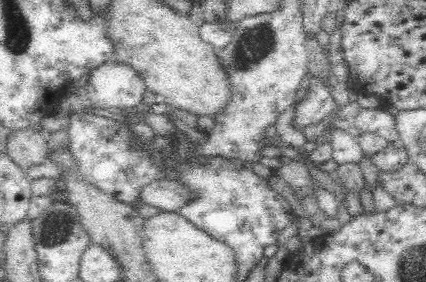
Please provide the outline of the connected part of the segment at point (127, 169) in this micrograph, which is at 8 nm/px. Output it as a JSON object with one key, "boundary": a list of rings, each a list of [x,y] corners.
{"boundary":[[[77,112],[68,116],[68,150],[75,163],[75,177],[84,183],[112,195],[122,203],[131,204],[138,199],[145,185],[164,178],[145,151],[135,151],[135,147],[129,145],[129,139],[134,133],[124,124],[92,113]]]}

